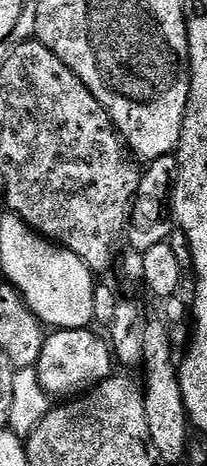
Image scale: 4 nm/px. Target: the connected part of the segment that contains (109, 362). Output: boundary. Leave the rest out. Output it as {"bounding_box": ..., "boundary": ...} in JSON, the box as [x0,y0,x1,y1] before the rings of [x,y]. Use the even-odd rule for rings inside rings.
{"bounding_box":[35,328,115,399],"boundary":[[[92,328],[58,329],[50,332],[43,343],[43,355],[39,355],[35,366],[38,382],[50,398],[73,399],[84,394],[108,377],[114,376],[115,358],[106,338],[92,333]]]}

